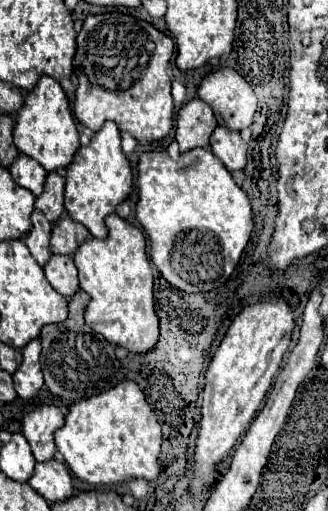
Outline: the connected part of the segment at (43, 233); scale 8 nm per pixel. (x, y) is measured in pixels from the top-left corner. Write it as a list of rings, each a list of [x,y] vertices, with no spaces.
[[[32,211],[32,231],[28,231],[28,235],[22,237],[22,241],[26,243],[26,247],[30,249],[32,257],[44,265],[48,261],[48,257],[52,255],[50,253],[50,229],[52,225],[48,223],[48,219],[44,219],[44,213],[42,211]]]

